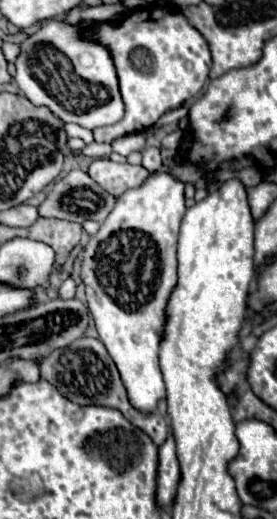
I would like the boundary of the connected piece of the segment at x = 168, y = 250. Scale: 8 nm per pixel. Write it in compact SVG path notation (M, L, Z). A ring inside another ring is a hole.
M162 172L150 174L140 188L128 190L120 196L114 210L102 222L100 230L94 236L90 236L84 248L82 280L86 284L86 302L88 302L90 314L96 322L96 330L102 344L106 346L114 364L118 366L118 372L128 390L128 398L132 406L142 412L152 412L158 400L166 396L164 378L160 376L158 344L162 338L164 308L172 288L176 286L176 240L178 240L178 228L184 212L186 212L184 184L180 184L178 180ZM122 234L140 236L140 240L144 242L130 246L130 238L124 238Z

